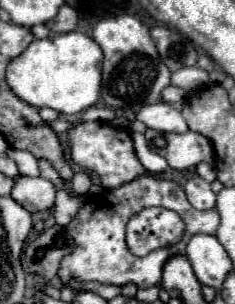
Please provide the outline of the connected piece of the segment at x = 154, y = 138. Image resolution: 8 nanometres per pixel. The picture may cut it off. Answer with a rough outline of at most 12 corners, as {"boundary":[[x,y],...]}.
{"boundary":[[194,131],[144,133],[172,169],[214,163],[212,143]]}

